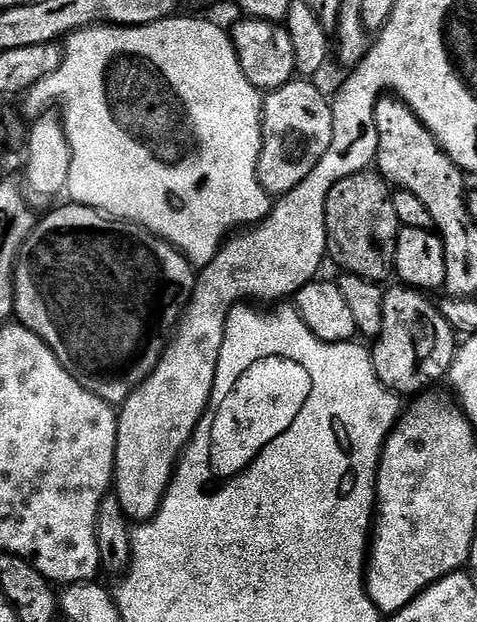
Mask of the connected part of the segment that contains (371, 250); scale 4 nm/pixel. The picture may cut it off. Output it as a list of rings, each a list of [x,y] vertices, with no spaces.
[[[366,170],[359,174],[351,174],[343,178],[343,182],[335,182],[331,186],[331,194],[327,194],[327,256],[342,269],[342,273],[359,278],[367,278],[374,282],[384,281],[384,276],[394,271],[395,242],[401,229],[399,218],[395,214],[393,192],[389,181],[381,177],[376,170]]]

